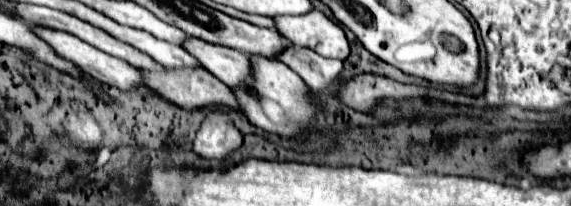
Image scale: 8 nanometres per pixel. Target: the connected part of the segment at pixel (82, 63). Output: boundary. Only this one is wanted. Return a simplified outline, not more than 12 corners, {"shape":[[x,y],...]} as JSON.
{"shape":[[33,25],[63,59],[121,91],[147,87],[133,65],[49,27]]}

